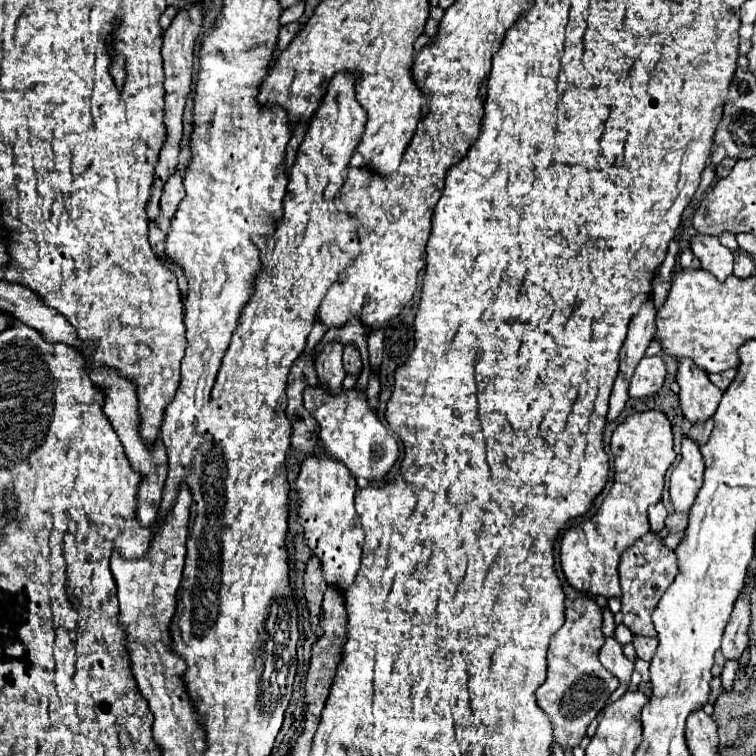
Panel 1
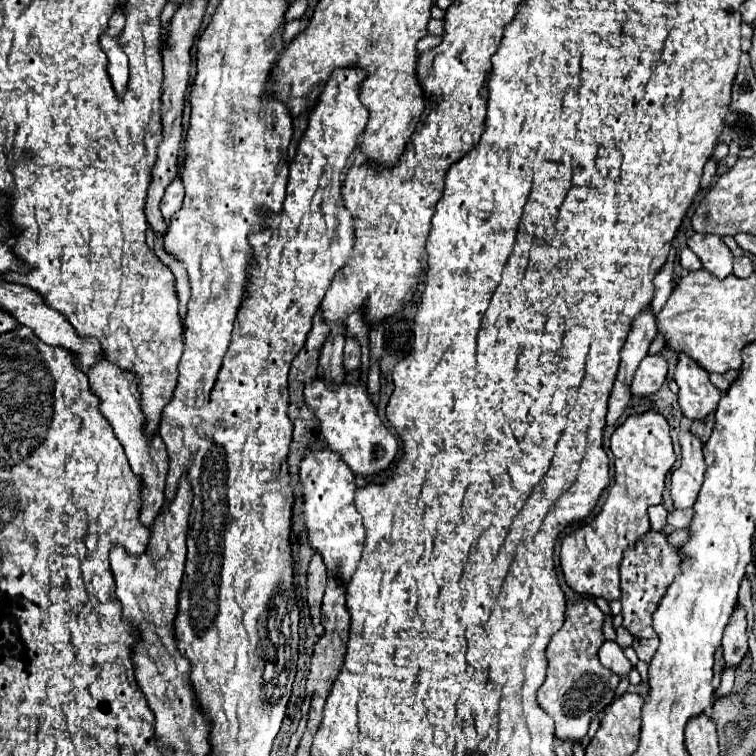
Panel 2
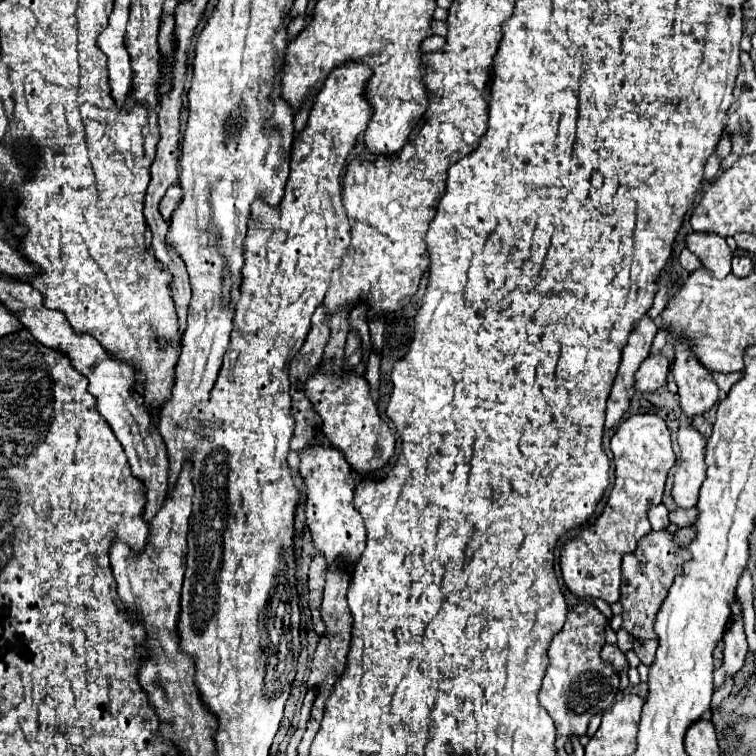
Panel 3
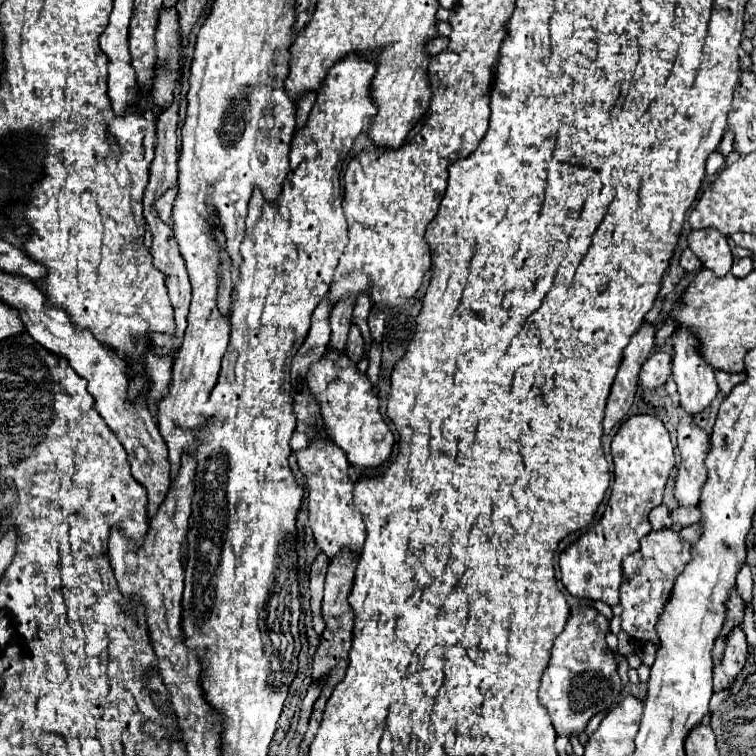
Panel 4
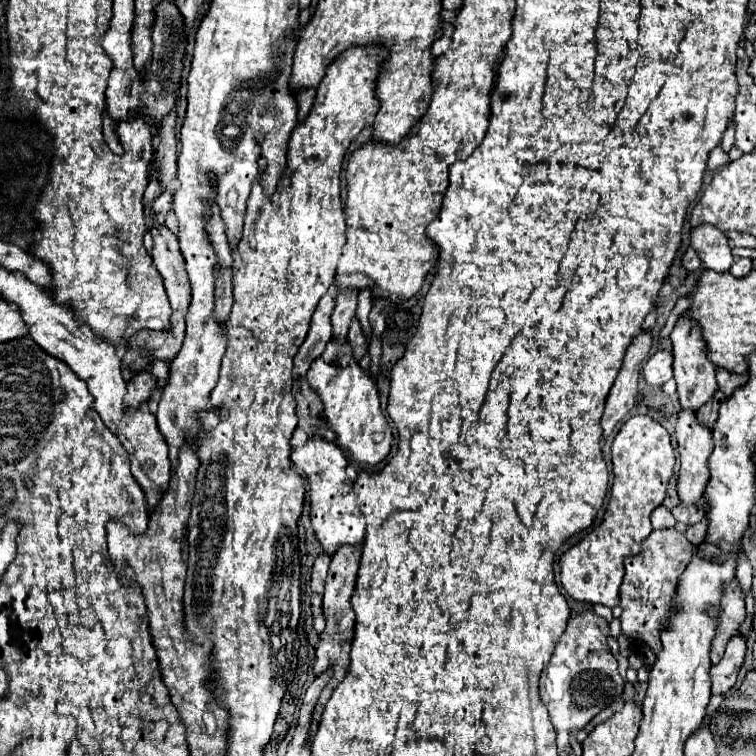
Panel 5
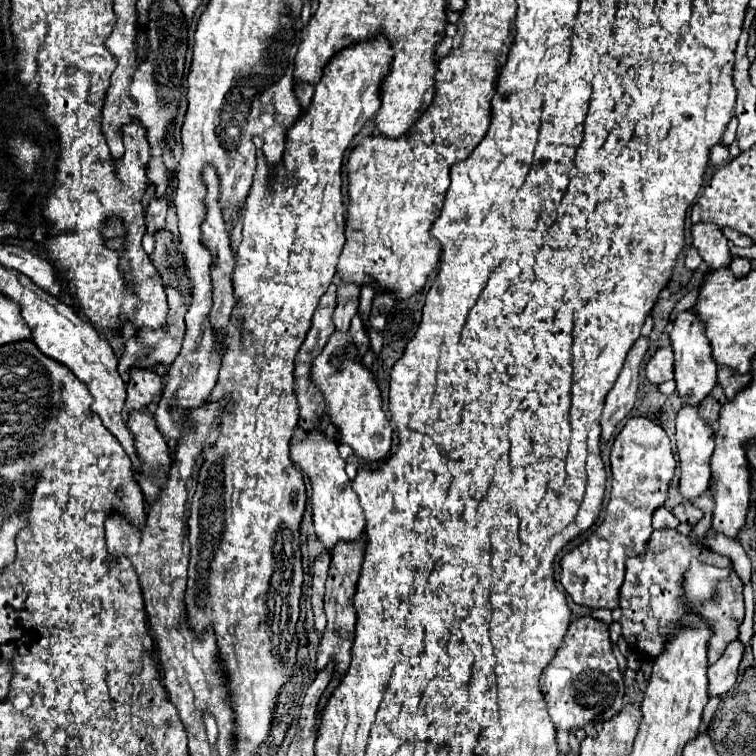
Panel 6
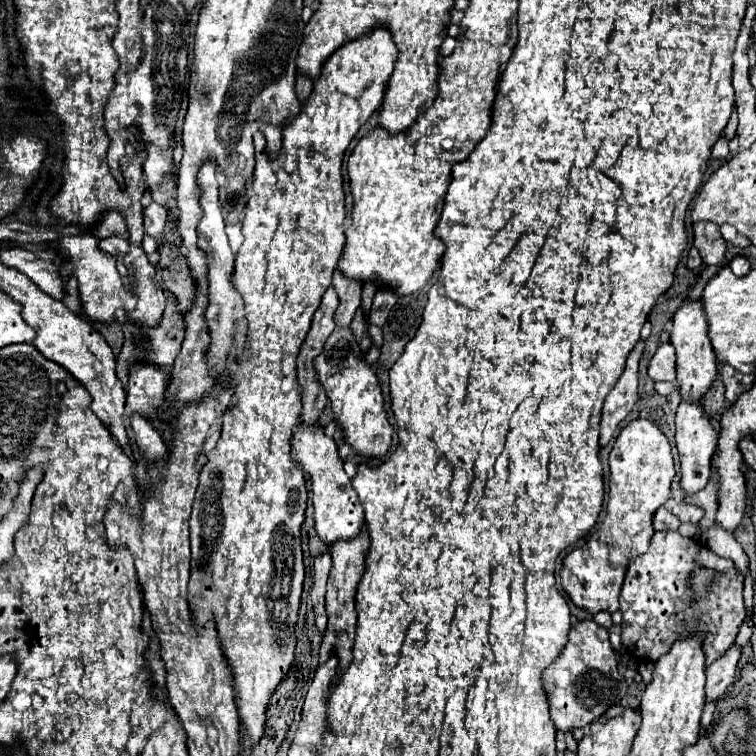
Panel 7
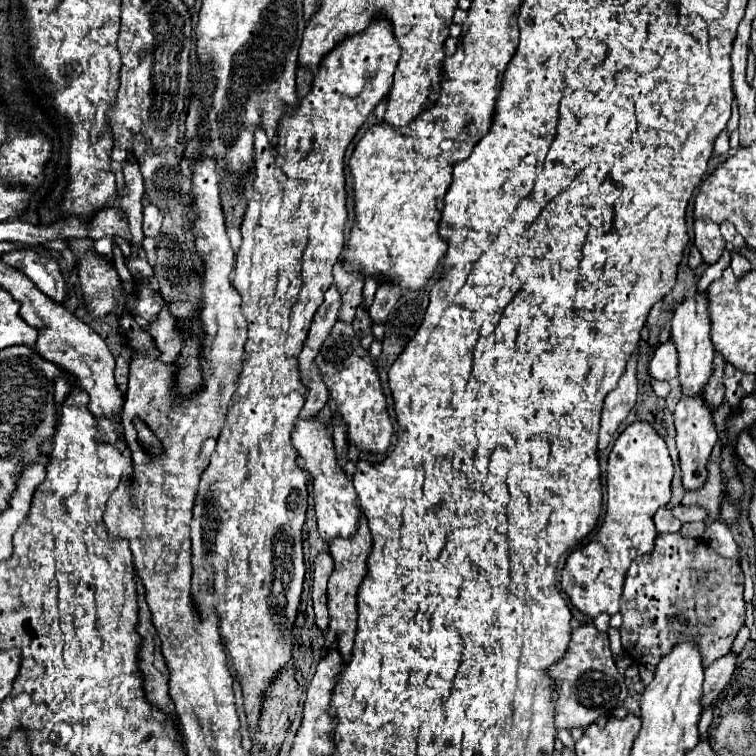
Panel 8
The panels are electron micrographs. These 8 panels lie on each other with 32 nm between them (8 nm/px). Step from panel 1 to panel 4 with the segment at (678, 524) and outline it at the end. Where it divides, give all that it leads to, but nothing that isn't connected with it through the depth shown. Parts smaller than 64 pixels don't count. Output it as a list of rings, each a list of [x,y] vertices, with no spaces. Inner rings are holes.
[[[694,506],[694,508],[676,508],[676,510],[672,510],[670,512],[670,516],[672,516],[672,520],[676,522],[676,524],[680,524],[680,526],[690,526],[690,524],[696,524],[698,520],[700,520],[700,512],[698,512],[698,508]]]

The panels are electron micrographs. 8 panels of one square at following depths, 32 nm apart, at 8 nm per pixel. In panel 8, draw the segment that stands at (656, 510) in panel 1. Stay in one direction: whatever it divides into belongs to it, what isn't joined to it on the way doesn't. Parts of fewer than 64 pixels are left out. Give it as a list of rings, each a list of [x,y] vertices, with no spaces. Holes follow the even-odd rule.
[[[664,506],[654,514],[654,524],[656,524],[658,532],[678,532],[682,526],[682,522],[678,518],[674,518],[672,512]]]

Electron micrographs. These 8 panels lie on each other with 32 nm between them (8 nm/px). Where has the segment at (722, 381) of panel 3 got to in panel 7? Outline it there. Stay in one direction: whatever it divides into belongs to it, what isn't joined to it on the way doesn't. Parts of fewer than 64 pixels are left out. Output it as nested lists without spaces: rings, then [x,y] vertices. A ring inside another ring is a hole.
[[[724,364],[720,368],[720,378],[722,378],[722,384],[726,388],[726,400],[728,402],[734,402],[754,382],[754,374],[740,374],[738,370],[730,368],[728,364]]]

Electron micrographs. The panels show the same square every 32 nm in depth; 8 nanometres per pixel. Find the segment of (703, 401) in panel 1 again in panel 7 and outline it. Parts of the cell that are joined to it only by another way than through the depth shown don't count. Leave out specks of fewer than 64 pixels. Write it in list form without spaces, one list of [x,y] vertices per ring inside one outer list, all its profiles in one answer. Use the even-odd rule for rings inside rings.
[[[692,302],[688,306],[682,306],[672,320],[672,332],[670,332],[670,342],[676,348],[676,380],[678,380],[678,390],[682,400],[686,402],[700,402],[702,396],[710,390],[712,382],[716,380],[718,364],[716,356],[712,350],[712,344],[708,340],[706,332],[706,320],[702,314],[702,304]]]

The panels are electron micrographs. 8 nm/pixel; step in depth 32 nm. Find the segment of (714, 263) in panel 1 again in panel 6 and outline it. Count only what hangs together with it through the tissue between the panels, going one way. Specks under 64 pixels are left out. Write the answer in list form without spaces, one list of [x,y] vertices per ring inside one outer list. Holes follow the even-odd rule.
[[[716,224],[692,226],[692,244],[710,270],[728,268],[732,262],[728,240]]]

